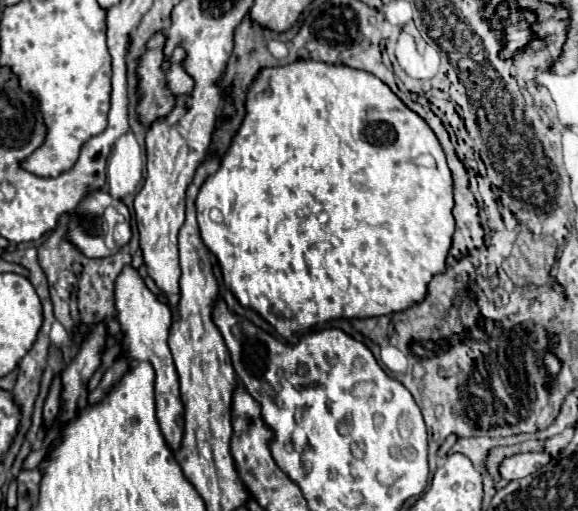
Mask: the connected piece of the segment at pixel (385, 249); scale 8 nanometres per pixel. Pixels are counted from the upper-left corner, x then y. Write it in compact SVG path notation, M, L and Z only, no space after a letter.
M295 60L293 64L287 64L287 66L275 66L275 68L263 68L259 70L259 74L253 78L253 84L245 96L245 118L241 122L241 128L237 130L231 146L227 148L227 152L223 154L221 162L219 162L219 168L215 174L207 176L207 180L203 182L201 190L199 190L199 196L195 200L197 204L197 222L199 226L199 232L201 232L201 238L205 242L205 246L217 256L219 264L221 264L221 272L223 272L223 280L225 284L233 290L233 294L237 296L237 300L245 306L245 308L251 308L251 310L257 310L271 326L275 326L275 330L289 338L293 332L297 330L303 330L303 328L309 328L309 326L315 326L315 324L321 324L321 322L327 322L327 320L335 320L335 318L369 318L369 316L383 316L383 314L393 314L393 312L401 312L405 308L409 308L411 304L417 304L425 298L425 292L427 292L427 284L429 280L437 274L437 272L445 272L445 256L449 252L449 246L451 246L451 236L453 236L453 230L455 230L455 220L451 216L451 208L453 208L453 180L451 180L451 172L447 168L447 162L445 162L445 154L433 134L433 130L427 126L427 122L417 116L413 110L409 110L393 92L391 88L381 82L377 76L369 74L369 72L363 72L363 70L355 70L355 68L349 68L349 66L343 66L343 64L327 64L327 62L317 62L317 60Z

